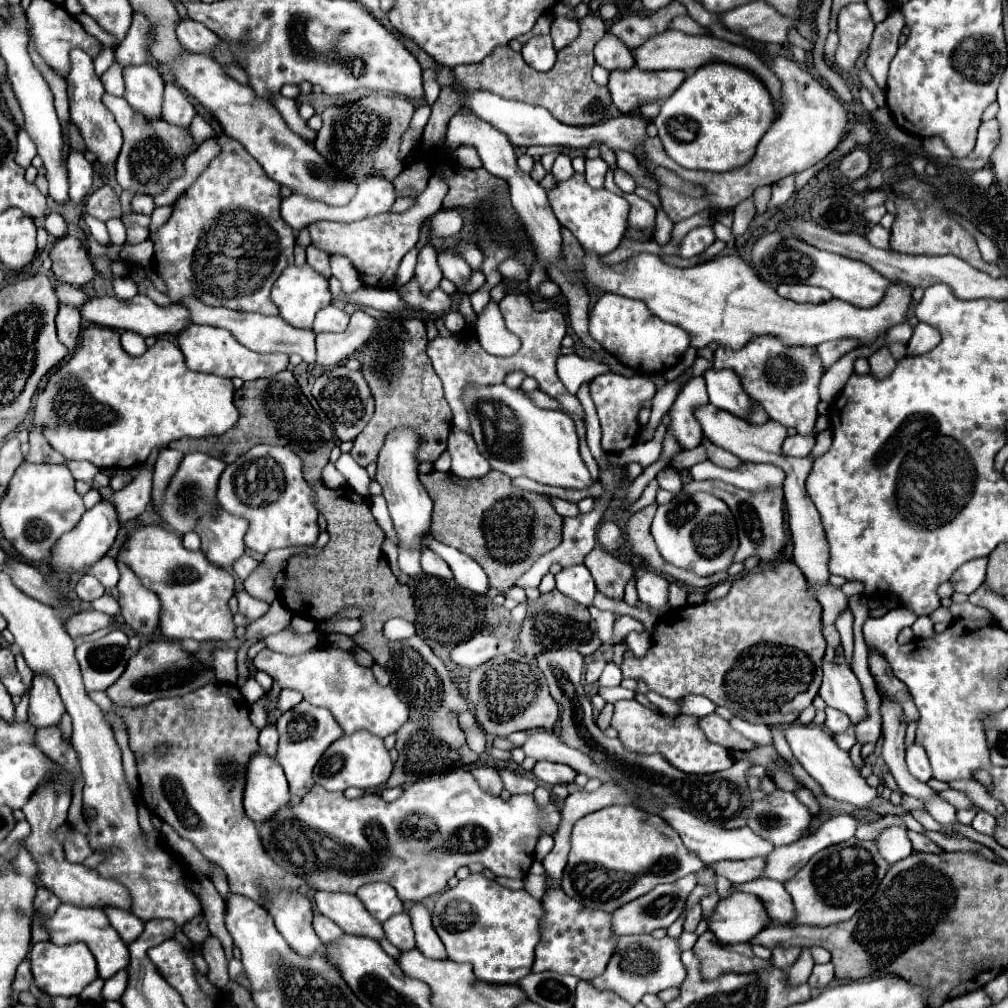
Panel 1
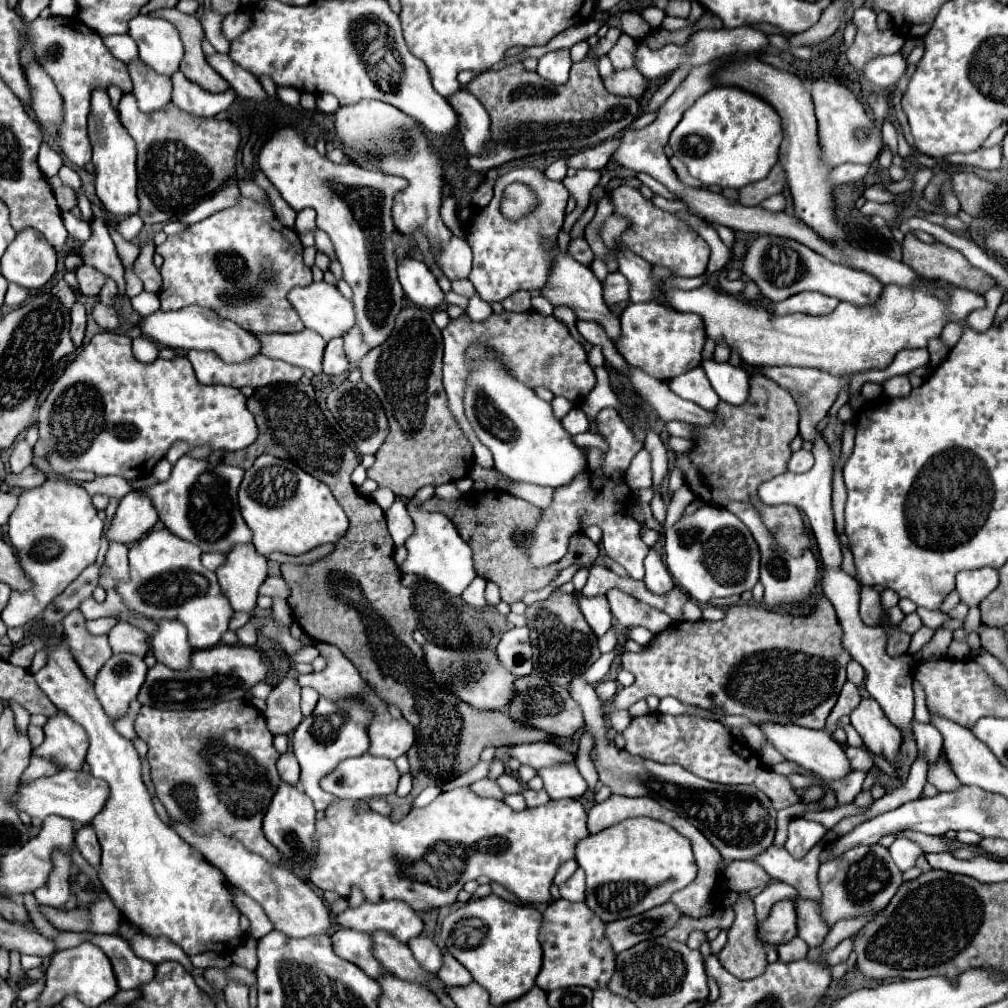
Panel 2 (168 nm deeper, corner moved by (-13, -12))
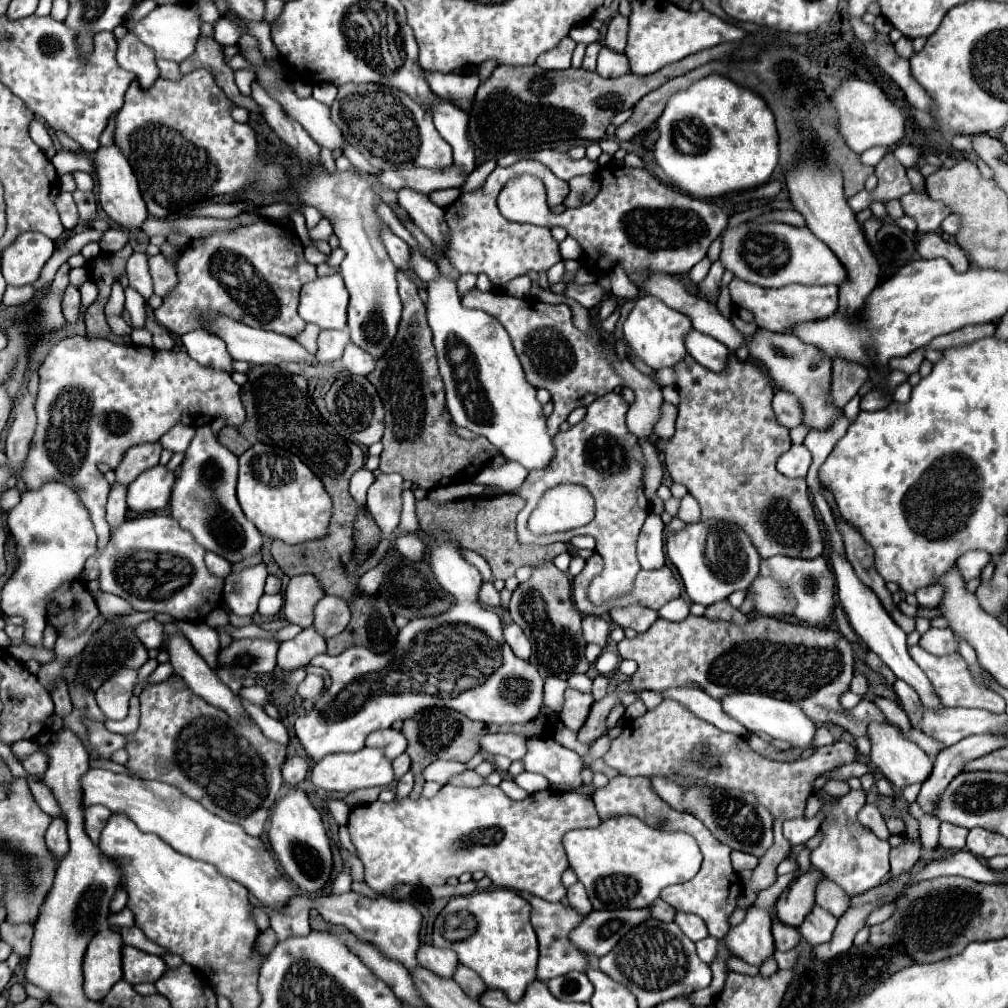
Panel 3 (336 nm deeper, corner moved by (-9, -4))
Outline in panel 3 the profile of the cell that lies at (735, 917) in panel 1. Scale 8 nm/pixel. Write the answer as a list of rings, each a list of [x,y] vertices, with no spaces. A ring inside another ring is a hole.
[[[815,869],[791,881],[791,885],[781,893],[775,905],[777,919],[781,919],[785,925],[799,927],[805,921],[805,917],[811,913],[811,909],[815,907],[815,889],[821,877],[823,873]]]

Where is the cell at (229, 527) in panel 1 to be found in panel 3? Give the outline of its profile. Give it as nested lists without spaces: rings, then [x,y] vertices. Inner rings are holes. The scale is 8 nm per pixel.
[[[261,563],[225,577],[223,599],[235,615],[253,617],[257,613],[257,603],[263,595],[267,575],[267,567]]]

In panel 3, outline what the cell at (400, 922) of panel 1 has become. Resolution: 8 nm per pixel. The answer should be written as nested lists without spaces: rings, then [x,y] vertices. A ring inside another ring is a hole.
[[[421,945],[419,953],[417,953],[417,959],[419,959],[421,967],[425,967],[427,971],[431,971],[431,973],[443,977],[443,979],[451,979],[457,965],[459,965],[459,959],[457,959],[455,951],[437,949],[433,945]]]

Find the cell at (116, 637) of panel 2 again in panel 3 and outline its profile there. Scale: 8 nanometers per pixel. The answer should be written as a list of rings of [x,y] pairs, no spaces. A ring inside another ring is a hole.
[[[155,619],[137,625],[135,631],[137,631],[137,637],[141,639],[141,643],[145,643],[147,649],[161,649],[165,645],[167,635],[163,633],[163,623],[159,623]]]

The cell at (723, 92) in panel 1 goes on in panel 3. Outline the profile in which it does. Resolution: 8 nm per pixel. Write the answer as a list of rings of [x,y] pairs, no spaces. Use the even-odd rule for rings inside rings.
[[[717,73],[677,91],[657,119],[657,131],[655,161],[673,187],[699,199],[759,187],[777,167],[779,135],[773,111],[759,93]]]

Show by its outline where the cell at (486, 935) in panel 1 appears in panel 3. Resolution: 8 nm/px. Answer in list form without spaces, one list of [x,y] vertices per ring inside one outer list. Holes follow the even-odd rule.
[[[487,889],[473,891],[471,895],[449,899],[447,907],[439,913],[433,927],[433,945],[453,949],[459,955],[459,963],[473,969],[489,989],[501,989],[511,1001],[519,1001],[529,983],[537,979],[537,935],[529,921],[529,901],[511,889]]]

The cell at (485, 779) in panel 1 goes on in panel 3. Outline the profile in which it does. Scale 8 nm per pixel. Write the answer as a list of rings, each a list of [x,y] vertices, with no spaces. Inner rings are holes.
[[[463,771],[463,773],[455,775],[455,777],[451,777],[447,783],[457,785],[457,787],[479,787],[479,785],[483,785],[485,781],[483,781],[483,777],[479,777],[475,771]]]

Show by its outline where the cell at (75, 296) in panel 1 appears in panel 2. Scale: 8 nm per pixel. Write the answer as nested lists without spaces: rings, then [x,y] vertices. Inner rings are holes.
[[[97,303],[97,305],[91,309],[91,317],[93,317],[93,321],[95,321],[99,327],[109,329],[109,331],[119,325],[117,311],[115,311],[115,307],[111,307],[111,305]]]

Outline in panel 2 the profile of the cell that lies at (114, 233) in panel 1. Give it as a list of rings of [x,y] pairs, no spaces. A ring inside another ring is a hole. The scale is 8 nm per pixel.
[[[127,267],[127,269],[125,269],[125,295],[131,299],[131,297],[139,295],[141,291],[143,291],[141,279],[135,275],[133,267]]]

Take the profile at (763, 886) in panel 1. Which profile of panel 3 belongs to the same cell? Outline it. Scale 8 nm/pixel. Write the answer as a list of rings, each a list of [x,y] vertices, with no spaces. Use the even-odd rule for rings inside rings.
[[[817,905],[817,907],[813,907],[813,911],[805,919],[805,923],[799,927],[799,933],[805,937],[807,943],[821,945],[831,939],[835,925],[837,925],[837,919],[833,915],[829,915],[829,911],[825,911]]]

